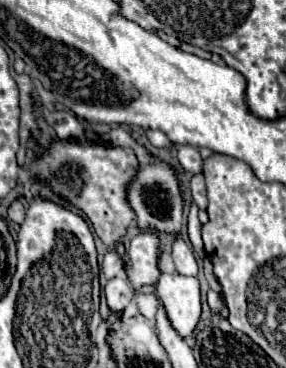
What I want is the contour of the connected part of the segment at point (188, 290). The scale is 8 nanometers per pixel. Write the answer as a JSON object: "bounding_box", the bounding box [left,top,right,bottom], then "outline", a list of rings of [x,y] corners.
{"bounding_box":[157,273,201,335],"outline":[[[175,273],[169,277],[169,281],[157,283],[157,295],[163,301],[171,325],[179,331],[179,335],[191,335],[201,315],[199,279]]]}

